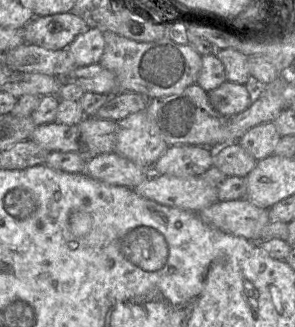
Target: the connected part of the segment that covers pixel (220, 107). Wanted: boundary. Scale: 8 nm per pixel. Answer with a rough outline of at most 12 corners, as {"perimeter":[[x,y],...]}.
{"perimeter":[[225,81],[208,92],[212,107],[232,117],[249,107],[255,86]]}

